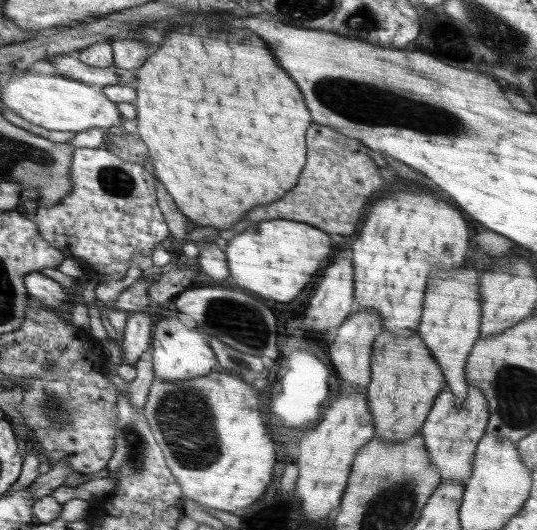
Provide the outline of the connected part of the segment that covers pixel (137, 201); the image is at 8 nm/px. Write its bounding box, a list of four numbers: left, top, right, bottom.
[29,147,170,278]

